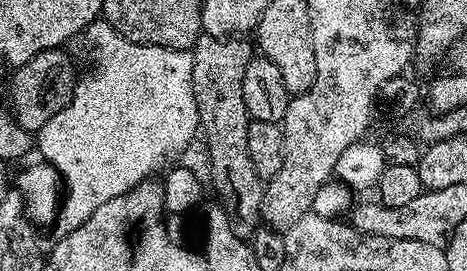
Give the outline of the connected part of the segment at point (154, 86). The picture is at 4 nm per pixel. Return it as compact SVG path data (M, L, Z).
M103 18L96 19L96 21L93 22L89 28L84 29L82 33L82 41L83 40L85 46L88 47L90 56L92 58L92 69L90 69L89 72L86 73L85 76L81 78L81 80L79 77L79 79L75 81L74 87L71 89L70 92L70 99L68 101L68 104L62 110L58 110L58 114L54 114L54 118L50 118L49 120L47 120L46 123L42 125L38 133L38 148L40 144L40 152L42 155L44 155L41 157L43 157L43 159L47 161L47 163L53 164L55 166L56 173L58 173L62 181L62 188L64 191L62 196L62 203L56 213L56 218L54 221L54 229L56 228L55 235L57 237L69 236L71 232L73 232L74 230L78 230L78 226L82 226L83 224L85 224L86 221L88 221L88 219L90 218L90 216L94 214L94 212L98 210L100 206L106 206L106 202L110 202L112 198L118 198L122 194L126 194L130 190L134 190L136 187L138 187L139 184L144 183L145 180L155 177L157 175L155 172L158 171L160 167L162 167L161 169L163 169L165 165L167 165L169 162L172 162L172 161L167 162L167 160L172 160L175 158L175 156L180 156L183 154L184 151L187 150L188 143L190 143L191 140L195 138L196 132L198 136L198 129L201 127L200 115L198 114L198 106L196 105L196 99L194 98L194 86L192 85L191 51L185 50L183 48L163 48L162 46L154 46L153 44L139 44L138 42L130 42L129 40L126 39L125 36L123 36L122 34L118 34L118 30L114 30L114 26L110 26L108 24L108 21Z

